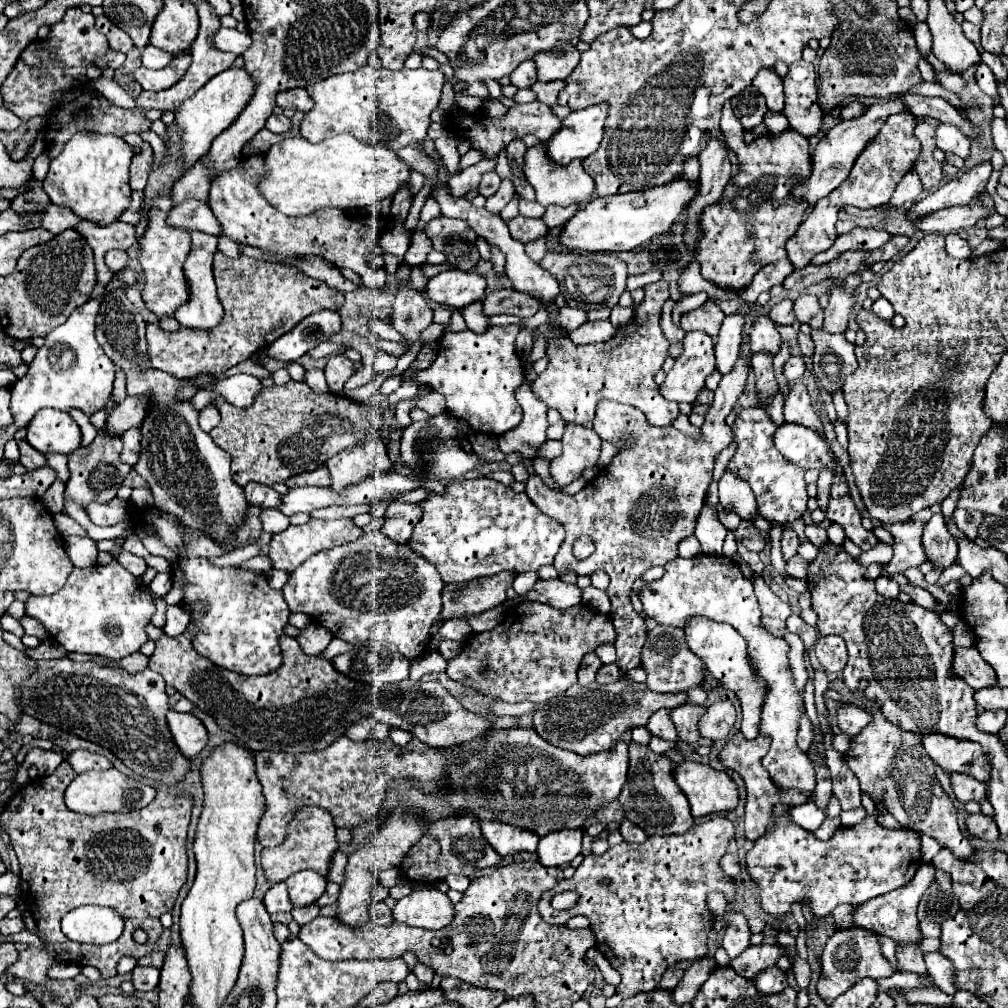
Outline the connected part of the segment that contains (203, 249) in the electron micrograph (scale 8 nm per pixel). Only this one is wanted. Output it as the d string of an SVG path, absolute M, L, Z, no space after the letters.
M192 232L192 252L184 264L184 272L186 272L188 284L192 288L192 294L190 294L190 300L184 306L180 306L174 316L180 322L180 326L184 326L184 328L212 330L222 322L222 304L216 298L216 284L212 278L212 256L216 252L216 244L218 244L218 236Z

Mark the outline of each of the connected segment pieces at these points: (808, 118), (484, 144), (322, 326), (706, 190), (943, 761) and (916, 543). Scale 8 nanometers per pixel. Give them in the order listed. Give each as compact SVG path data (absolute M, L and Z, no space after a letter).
M804 60L790 64L788 74L784 76L784 116L788 118L790 126L806 138L816 134L822 126L822 110L818 106L814 80L814 66Z
M534 100L530 104L516 104L502 118L478 120L474 114L468 114L464 110L460 112L460 126L464 128L462 136L472 142L472 148L482 150L486 158L496 158L502 146L506 146L512 138L518 138L518 136L522 138L524 134L534 134L540 140L550 140L556 134L556 128L560 128L560 124L562 124L562 120L552 114L550 106L546 106L546 104L538 102L538 100Z
M336 310L314 312L300 320L300 324L296 324L290 332L280 336L274 344L270 344L264 350L264 356L282 362L294 362L320 342L330 340L336 332L340 332L340 314Z
M712 138L704 146L698 160L700 160L700 192L688 204L688 216L690 218L688 218L686 234L684 234L684 240L688 242L688 248L692 252L696 250L696 238L700 236L698 216L708 204L714 204L720 198L724 186L730 180L730 170L732 170L732 164L728 160L726 142L716 140L716 138Z
M926 734L922 736L922 746L928 756L948 774L972 774L980 782L986 782L990 776L990 762L976 742L956 740L942 734Z
M906 520L896 522L890 526L884 526L892 538L894 538L894 556L884 566L888 574L902 574L908 568L918 568L922 562L928 560L924 544L922 544L922 532L926 522L922 520Z

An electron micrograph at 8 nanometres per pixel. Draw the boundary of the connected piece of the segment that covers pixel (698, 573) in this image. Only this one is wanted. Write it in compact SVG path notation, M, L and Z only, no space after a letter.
M704 556L700 558L676 558L664 564L664 576L656 582L646 584L638 596L644 604L646 616L654 618L658 624L682 628L690 616L706 616L716 622L726 622L744 636L748 644L748 662L756 664L762 680L768 682L768 696L764 698L764 708L760 710L760 734L770 736L770 750L762 760L762 766L768 770L772 782L780 790L800 790L812 792L816 786L814 764L806 752L796 746L798 722L806 714L804 700L794 684L792 666L790 666L790 646L784 638L770 634L762 626L762 612L754 596L752 582L740 572L738 564L726 558Z

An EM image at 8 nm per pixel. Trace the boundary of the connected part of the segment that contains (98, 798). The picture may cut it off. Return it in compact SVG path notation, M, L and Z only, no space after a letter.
M116 768L96 772L88 770L84 774L78 774L70 786L66 788L66 806L74 812L80 814L100 814L100 812L130 812L130 810L140 810L148 806L156 796L156 790L148 784L142 784L134 778L128 778Z

